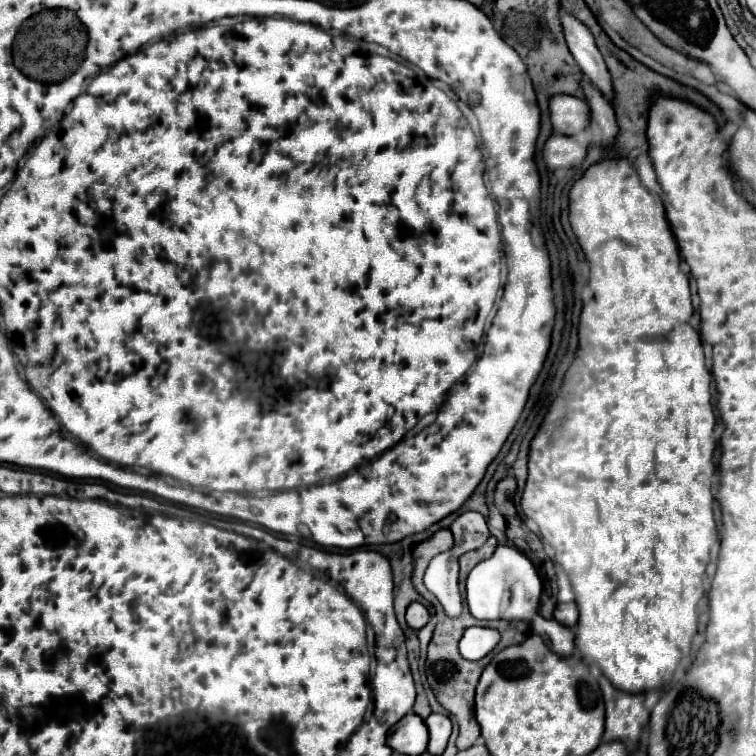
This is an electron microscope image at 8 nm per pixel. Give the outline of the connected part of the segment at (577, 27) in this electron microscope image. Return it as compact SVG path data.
M562 11L562 27L564 27L568 49L574 55L578 67L588 77L588 81L596 89L600 89L600 93L604 93L604 97L608 97L612 103L612 79L608 67L604 65L604 59L600 57L592 33L584 25L580 25L576 17L564 11Z

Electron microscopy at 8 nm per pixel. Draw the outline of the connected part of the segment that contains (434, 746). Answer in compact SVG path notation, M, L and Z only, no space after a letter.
M432 713L428 719L426 719L426 725L428 725L428 731L430 731L430 743L428 743L428 753L432 755L442 755L444 749L446 749L446 743L450 739L450 733L452 733L452 723L446 715L440 715L440 713Z

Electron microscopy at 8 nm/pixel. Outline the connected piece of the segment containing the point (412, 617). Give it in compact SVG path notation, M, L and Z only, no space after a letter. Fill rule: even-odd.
M410 603L408 611L406 611L406 623L412 627L412 629L422 629L430 619L430 613L428 609L422 605L422 603Z

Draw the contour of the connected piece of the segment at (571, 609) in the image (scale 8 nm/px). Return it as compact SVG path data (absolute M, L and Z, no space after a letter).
M570 601L570 603L560 603L554 611L554 619L560 621L560 625L566 625L566 627L574 627L578 623L578 609L576 609L576 603Z

